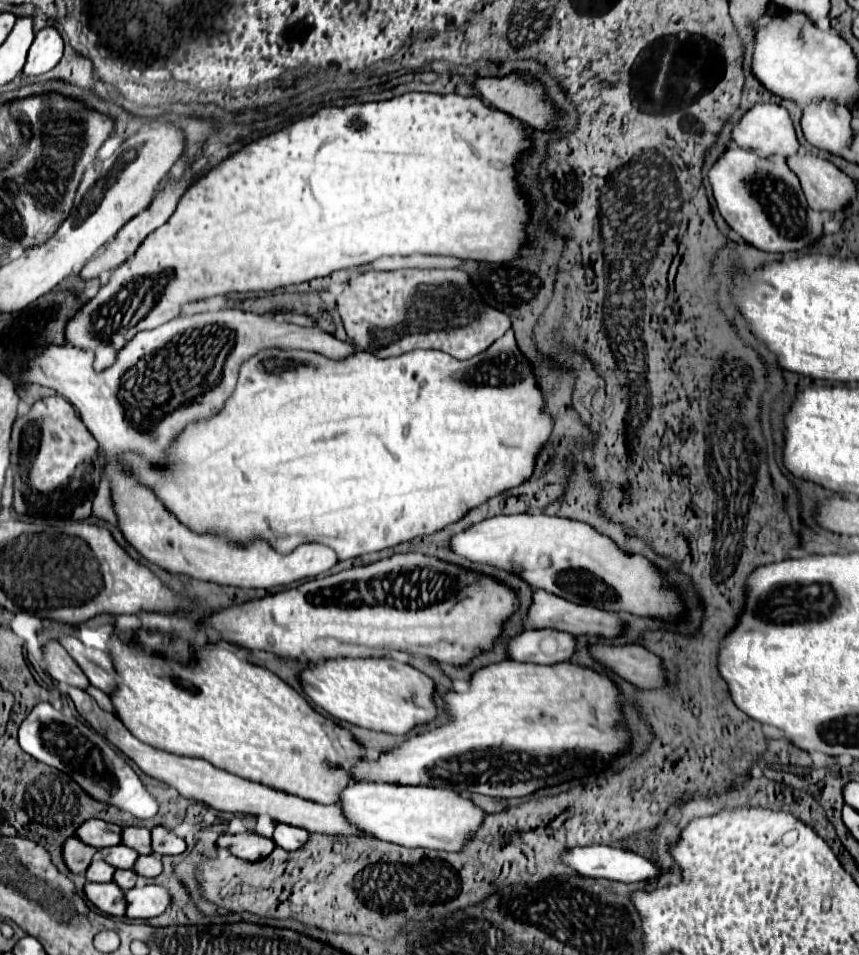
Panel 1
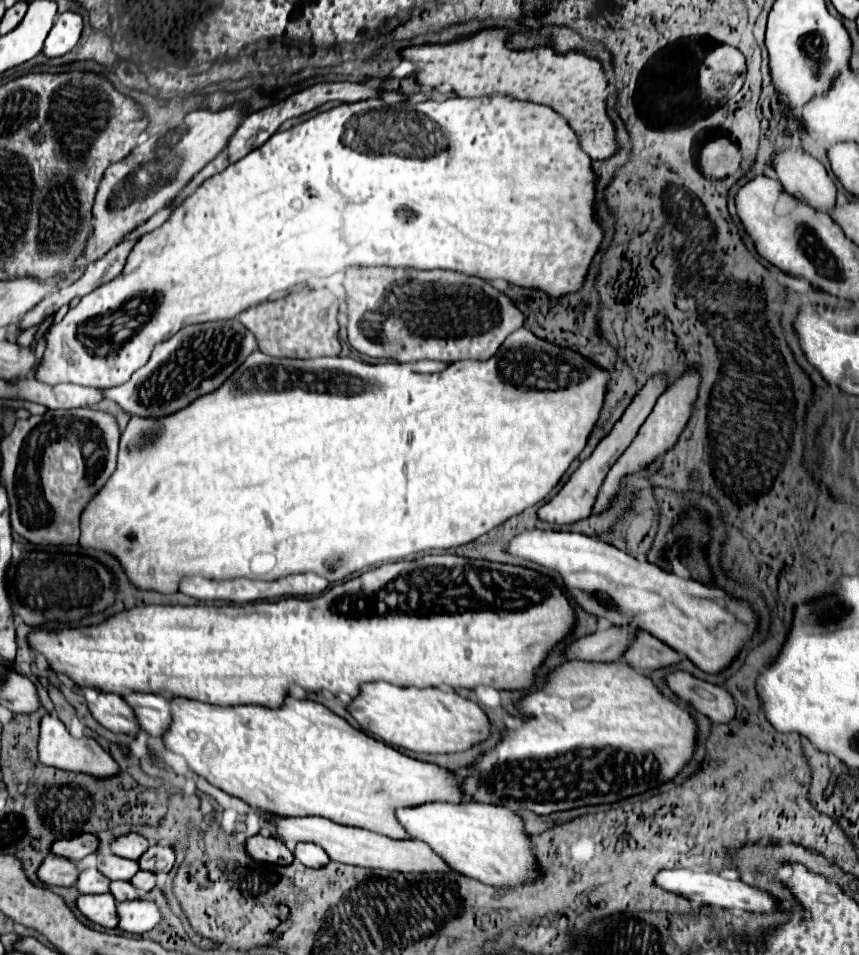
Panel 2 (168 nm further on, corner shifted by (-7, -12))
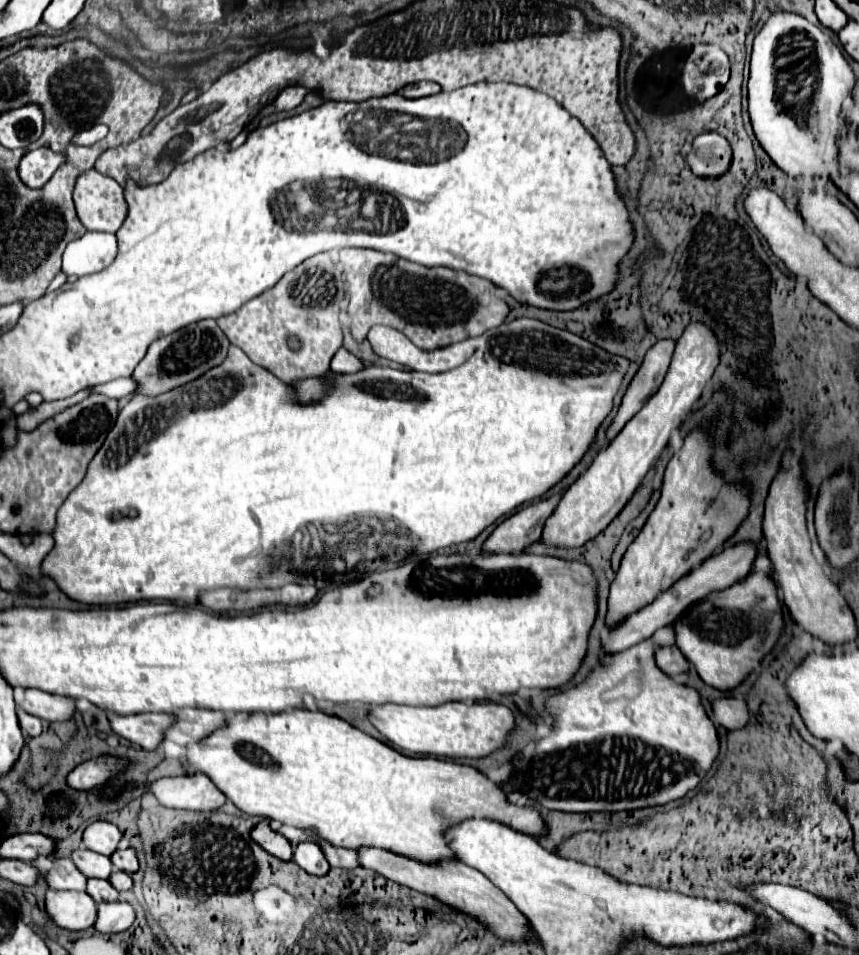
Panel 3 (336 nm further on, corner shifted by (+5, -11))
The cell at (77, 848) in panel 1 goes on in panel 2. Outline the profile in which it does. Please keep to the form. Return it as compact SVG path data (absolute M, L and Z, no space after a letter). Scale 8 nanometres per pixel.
M47 856L37 870L39 880L45 886L73 886L77 882L77 868L73 862L61 856Z

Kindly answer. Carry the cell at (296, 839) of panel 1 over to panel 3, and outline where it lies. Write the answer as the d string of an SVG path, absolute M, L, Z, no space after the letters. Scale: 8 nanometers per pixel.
M303 841L293 849L293 861L311 875L321 877L329 871L329 863L327 863L325 855L321 853L319 845L315 845L311 841Z

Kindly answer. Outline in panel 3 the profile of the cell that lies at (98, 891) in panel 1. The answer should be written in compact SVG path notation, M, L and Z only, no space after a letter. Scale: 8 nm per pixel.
M49 889L45 903L51 919L69 931L89 929L97 919L97 903L87 893Z

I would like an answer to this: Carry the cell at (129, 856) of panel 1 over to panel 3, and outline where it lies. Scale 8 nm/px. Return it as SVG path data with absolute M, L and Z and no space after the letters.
M77 849L71 855L73 863L77 865L77 869L85 875L85 877L97 877L97 879L109 879L109 875L113 873L113 863L109 857L101 855L101 853L93 853L89 849Z

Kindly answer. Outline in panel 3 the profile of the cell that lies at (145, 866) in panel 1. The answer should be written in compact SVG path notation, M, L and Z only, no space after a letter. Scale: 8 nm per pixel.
M115 871L111 877L109 877L111 885L117 889L117 891L129 891L133 887L133 879L129 873L125 871Z

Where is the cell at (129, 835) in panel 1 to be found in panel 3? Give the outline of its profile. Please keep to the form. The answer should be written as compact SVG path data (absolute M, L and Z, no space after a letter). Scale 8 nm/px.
M95 821L95 823L91 823L85 829L81 847L111 857L117 851L117 845L119 845L121 837L123 837L121 831L113 823L109 823L109 821Z

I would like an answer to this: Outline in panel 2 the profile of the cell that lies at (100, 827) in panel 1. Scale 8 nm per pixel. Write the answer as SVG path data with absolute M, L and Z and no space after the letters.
M81 834L81 836L75 836L73 840L57 840L57 844L53 844L51 848L51 854L67 860L81 860L87 854L95 852L97 844L99 840L95 834Z

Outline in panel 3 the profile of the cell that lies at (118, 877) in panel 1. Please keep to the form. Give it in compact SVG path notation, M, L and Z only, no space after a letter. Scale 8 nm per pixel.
M89 879L87 883L87 893L97 901L97 903L103 903L103 901L117 901L119 899L119 893L115 891L115 887L105 881L105 879Z

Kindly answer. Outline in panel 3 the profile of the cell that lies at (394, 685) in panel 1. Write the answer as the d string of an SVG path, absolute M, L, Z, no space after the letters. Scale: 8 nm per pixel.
M449 701L435 707L417 707L417 705L377 705L367 713L371 725L387 737L395 747L415 755L435 755L435 757L485 757L491 751L503 747L507 733L513 729L513 713L505 705L497 703L473 703L467 705L463 701Z

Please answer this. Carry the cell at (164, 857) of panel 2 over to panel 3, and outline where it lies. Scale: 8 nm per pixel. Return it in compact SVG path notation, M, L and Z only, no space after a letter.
M119 849L119 851L113 853L111 861L117 869L123 869L127 873L139 871L139 857L137 857L135 849Z

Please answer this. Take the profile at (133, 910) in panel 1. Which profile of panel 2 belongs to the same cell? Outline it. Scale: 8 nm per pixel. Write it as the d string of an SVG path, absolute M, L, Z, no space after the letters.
M149 900L119 902L117 914L119 914L117 928L123 932L131 932L131 934L143 934L155 928L161 920L159 908L155 906L155 902L149 902Z

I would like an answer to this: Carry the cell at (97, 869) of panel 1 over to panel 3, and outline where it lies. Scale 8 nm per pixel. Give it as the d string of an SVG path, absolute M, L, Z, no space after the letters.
M55 859L55 867L47 873L47 883L51 889L59 891L85 891L87 877L71 859Z

